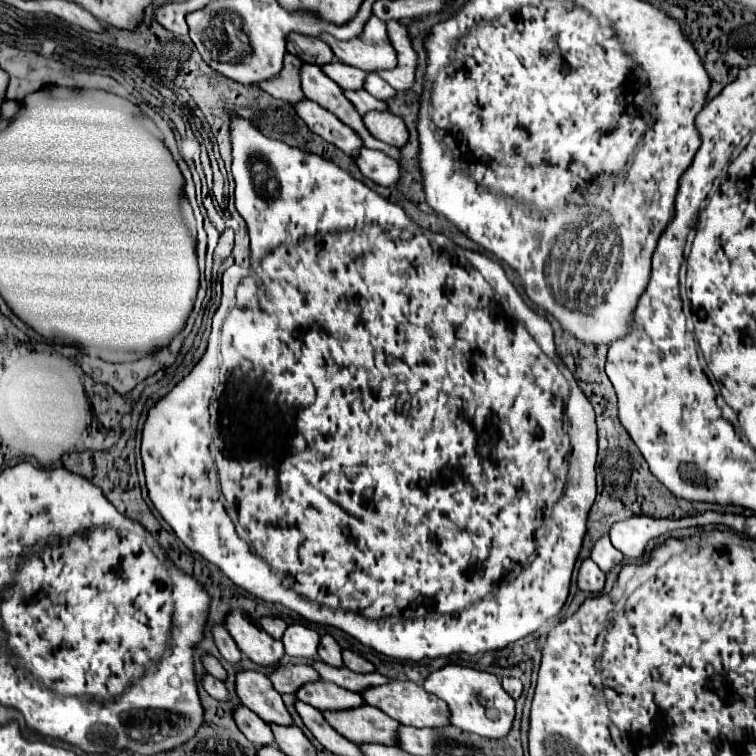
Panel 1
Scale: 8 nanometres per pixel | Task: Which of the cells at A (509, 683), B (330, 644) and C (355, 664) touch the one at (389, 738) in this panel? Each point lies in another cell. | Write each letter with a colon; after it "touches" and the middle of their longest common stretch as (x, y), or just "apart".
A: apart
B: apart
C: apart

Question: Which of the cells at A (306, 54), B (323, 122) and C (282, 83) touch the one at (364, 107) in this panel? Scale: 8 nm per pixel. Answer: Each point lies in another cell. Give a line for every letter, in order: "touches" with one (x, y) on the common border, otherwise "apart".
A: apart
B: apart
C: apart

